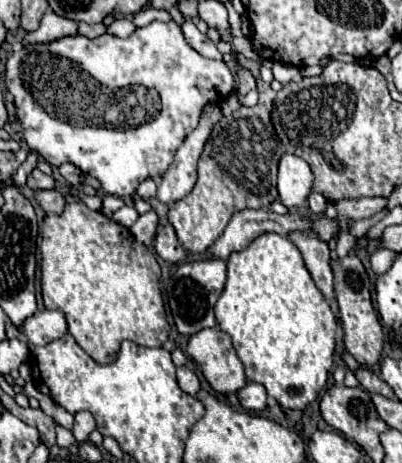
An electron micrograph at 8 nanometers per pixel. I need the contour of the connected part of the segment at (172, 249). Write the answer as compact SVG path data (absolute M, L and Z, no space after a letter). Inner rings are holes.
M171 224L159 226L154 239L154 250L159 257L167 262L183 262L185 260L185 250L179 244L175 230Z

